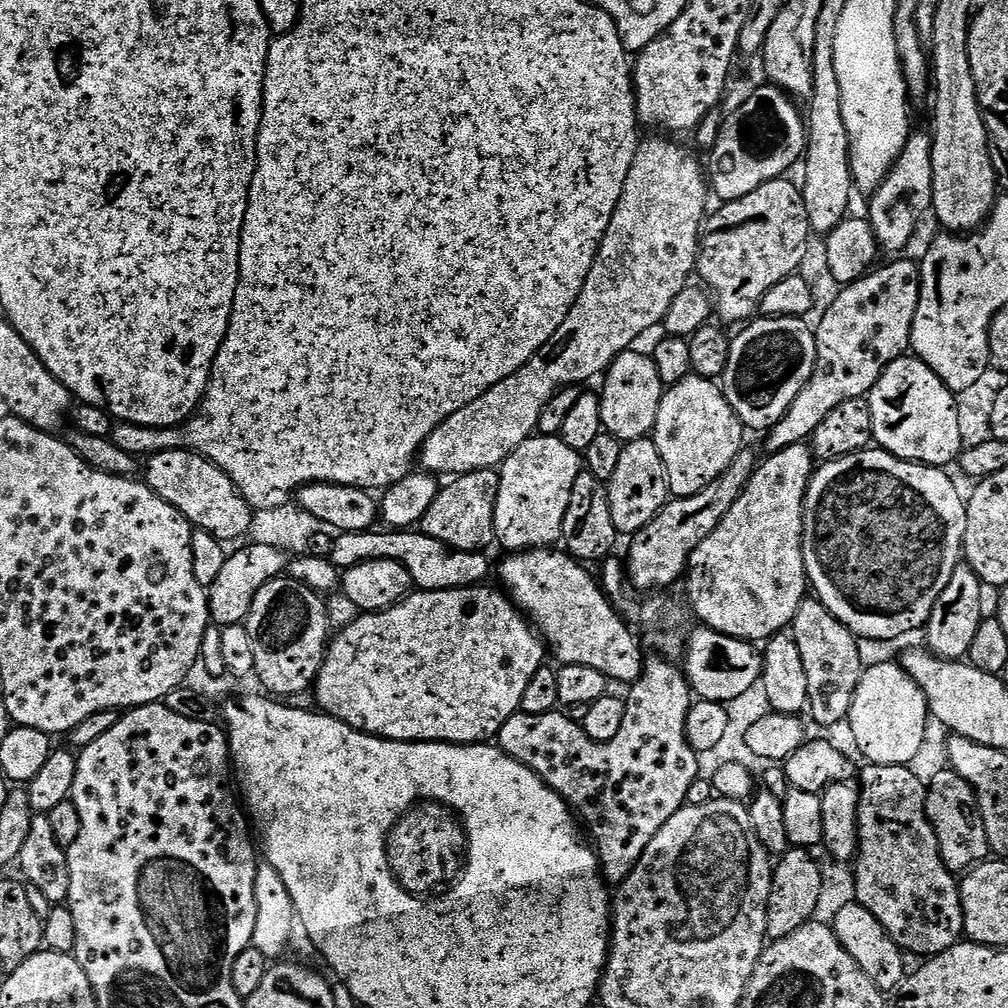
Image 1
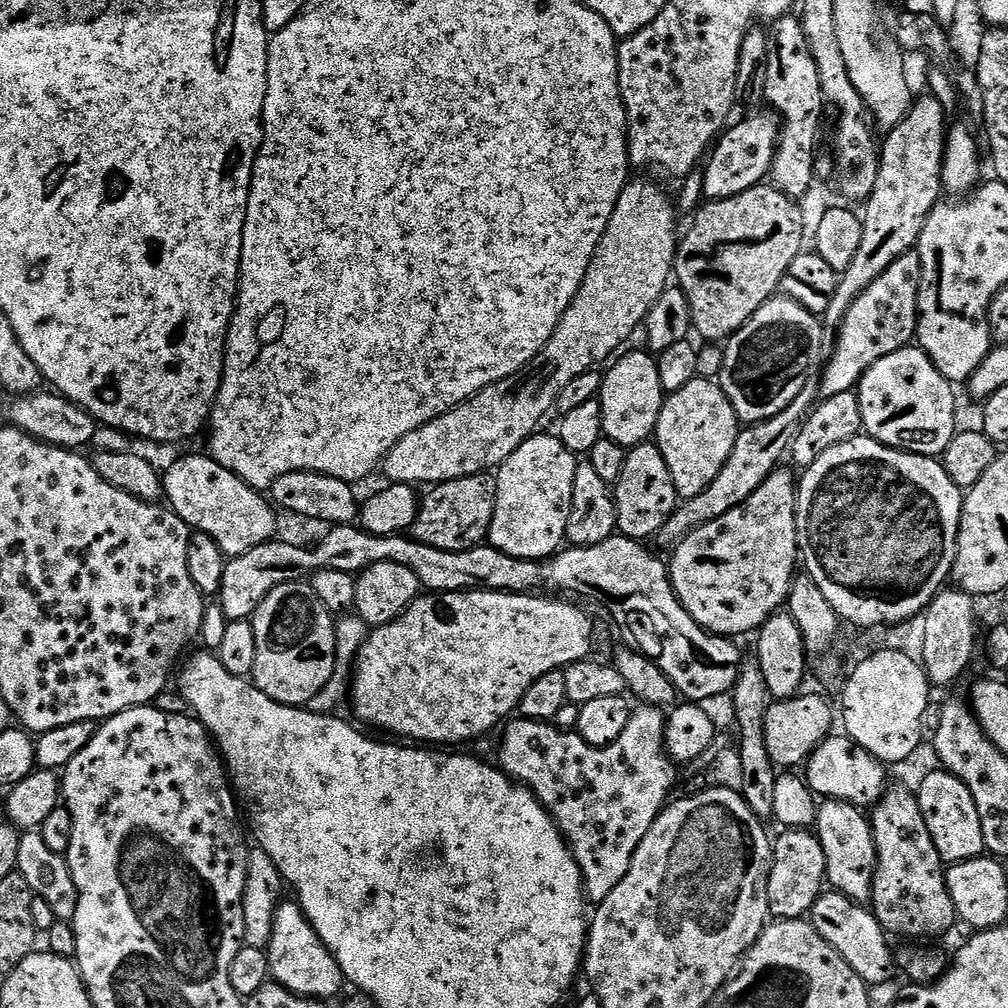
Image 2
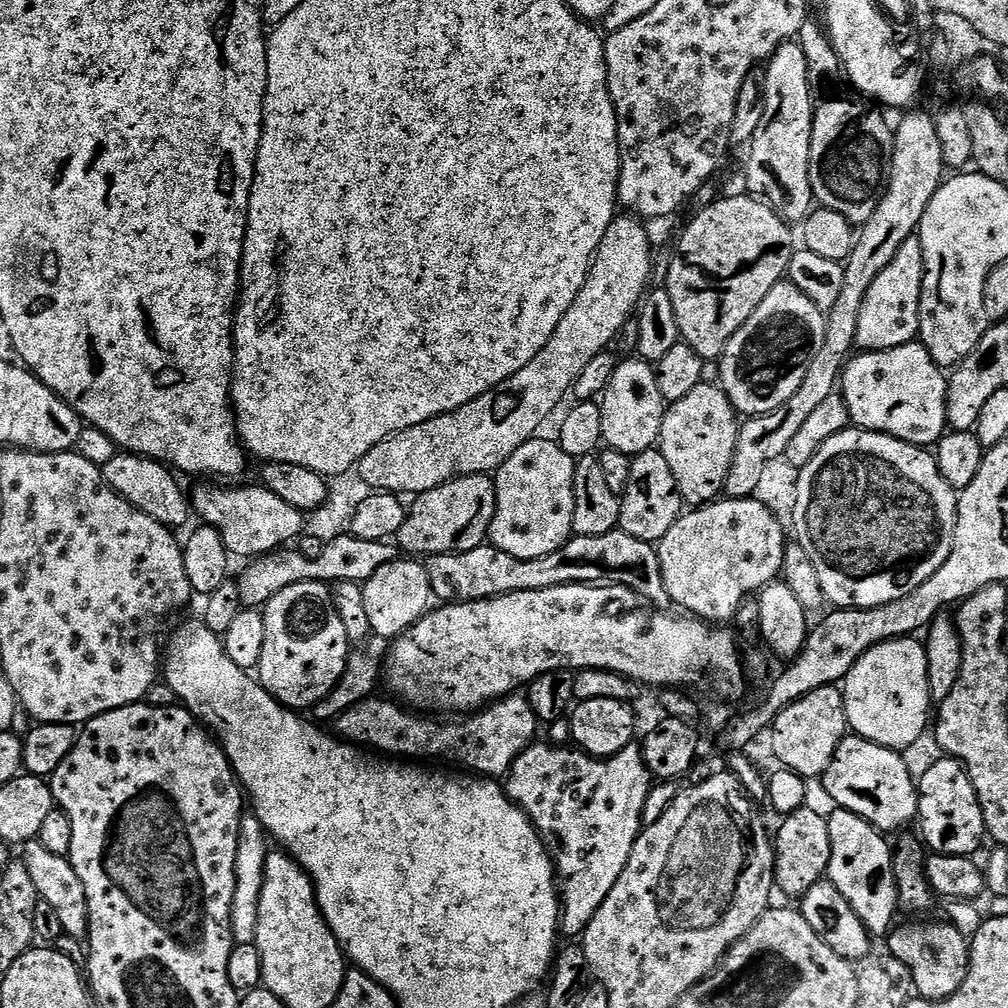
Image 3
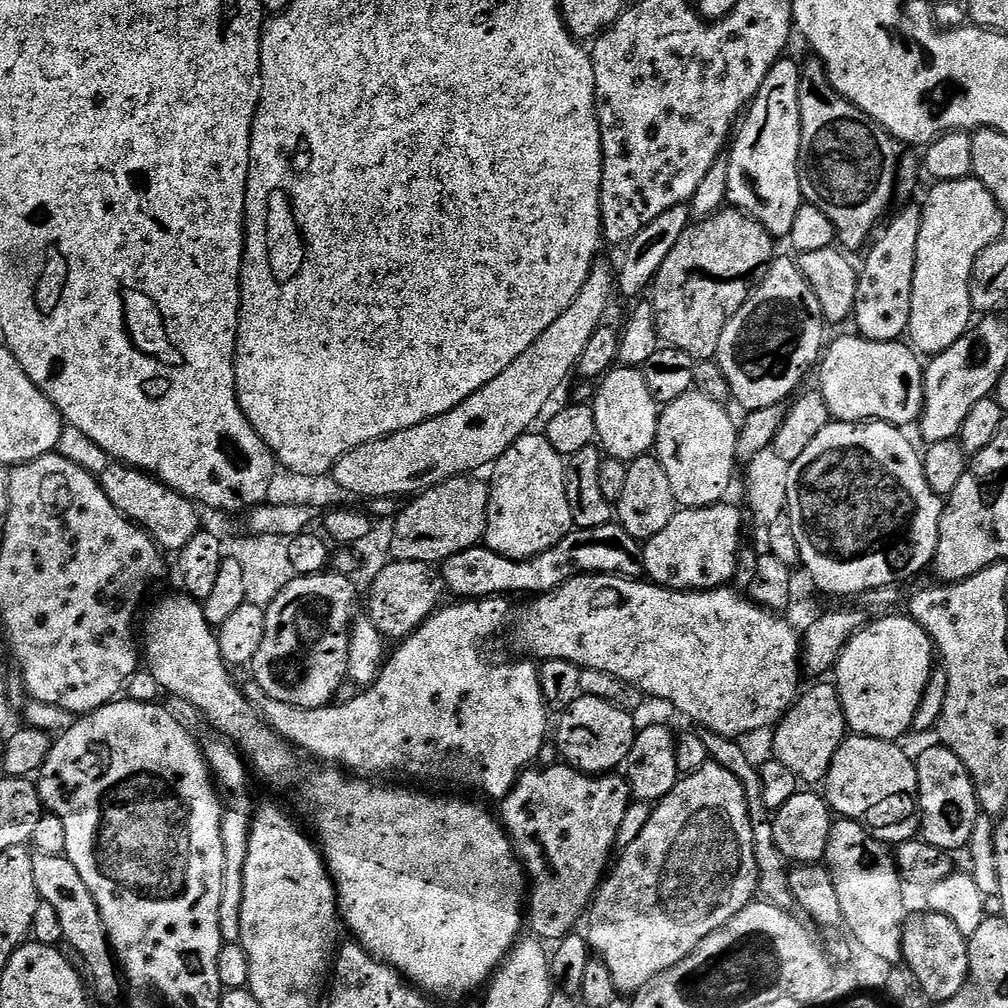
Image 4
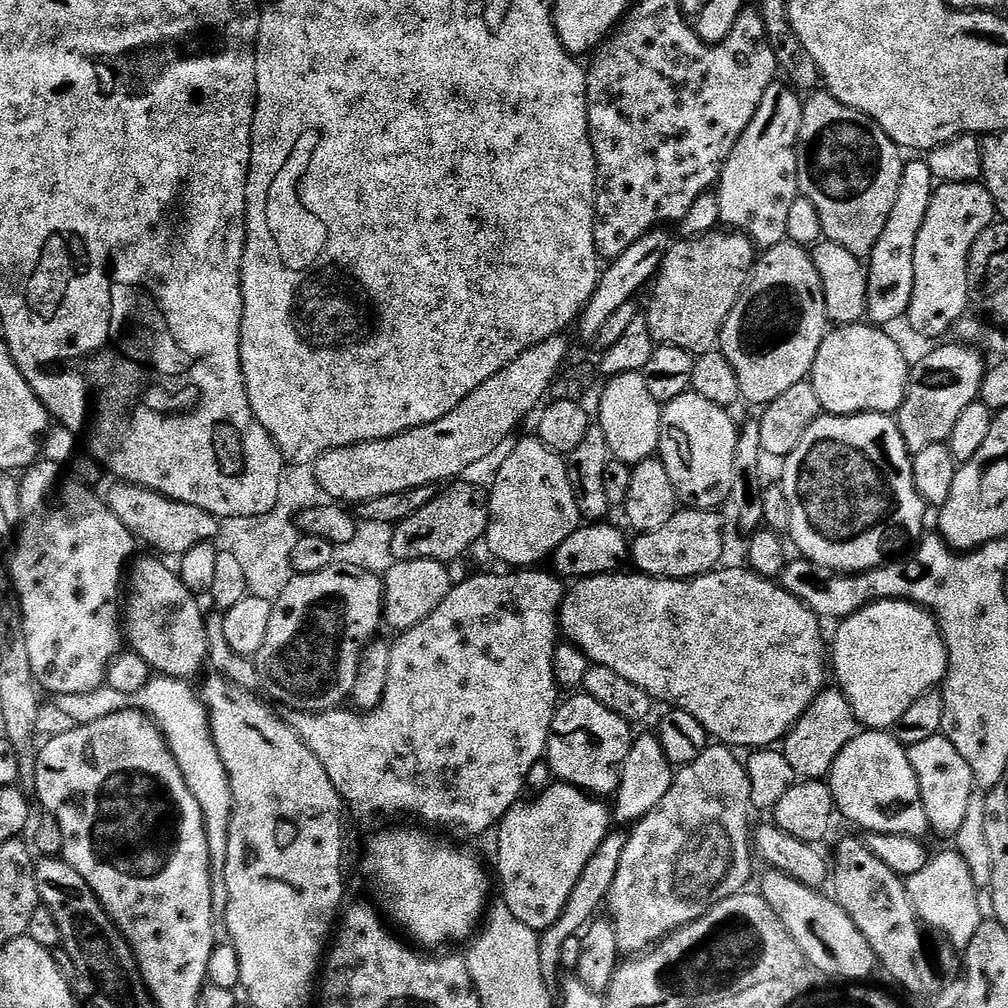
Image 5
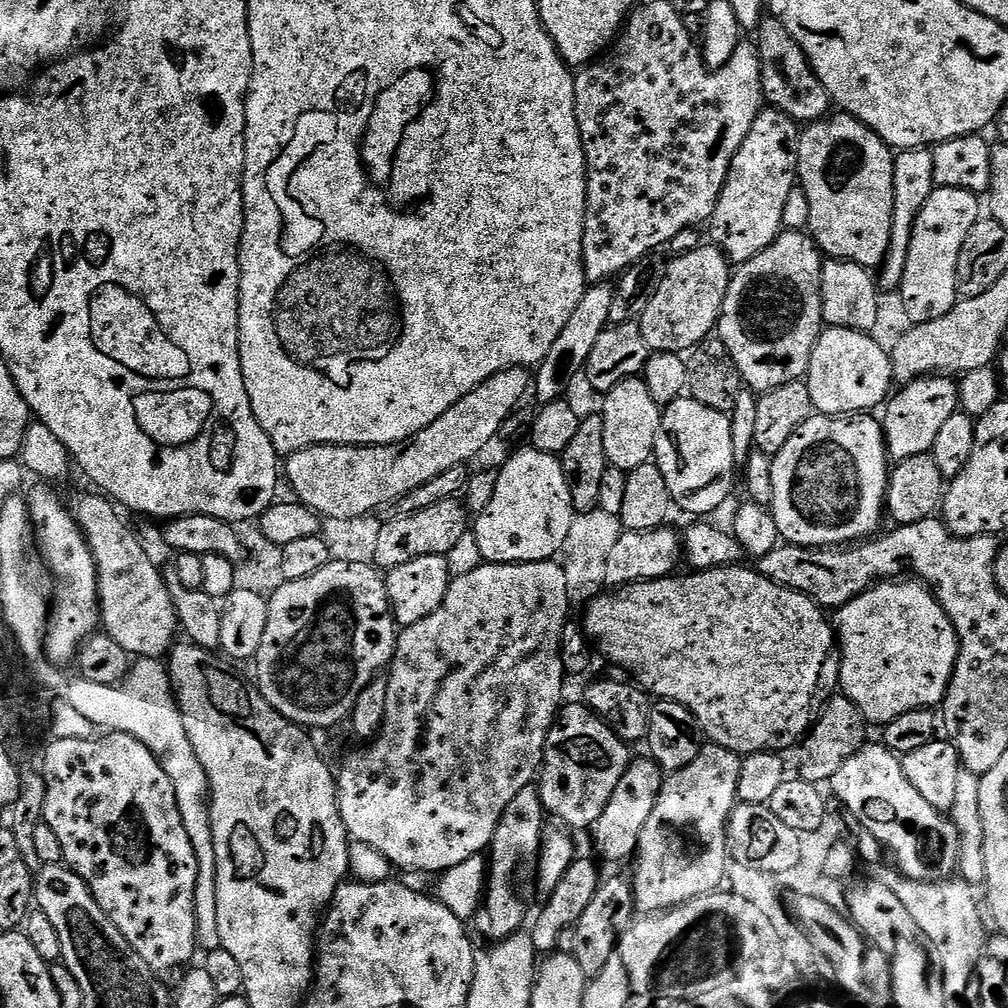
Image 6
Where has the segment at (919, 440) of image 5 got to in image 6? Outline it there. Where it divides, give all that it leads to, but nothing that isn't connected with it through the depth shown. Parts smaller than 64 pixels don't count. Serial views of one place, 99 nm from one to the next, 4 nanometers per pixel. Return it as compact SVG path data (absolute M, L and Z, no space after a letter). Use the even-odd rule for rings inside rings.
M933 374L927 378L917 378L907 385L908 388L896 401L887 405L888 413L882 416L882 427L893 461L908 460L911 456L931 453L938 438L938 430L946 423L946 418L958 410L958 384L955 379L944 374Z

